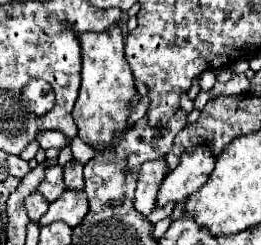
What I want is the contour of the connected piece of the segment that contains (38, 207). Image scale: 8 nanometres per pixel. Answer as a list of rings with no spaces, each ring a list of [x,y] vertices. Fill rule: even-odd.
[[[32,194],[32,196],[28,196],[26,200],[24,200],[24,204],[26,204],[26,210],[28,210],[28,218],[32,220],[32,222],[40,222],[40,216],[48,210],[48,202],[46,202],[46,198],[42,196],[42,194]]]

